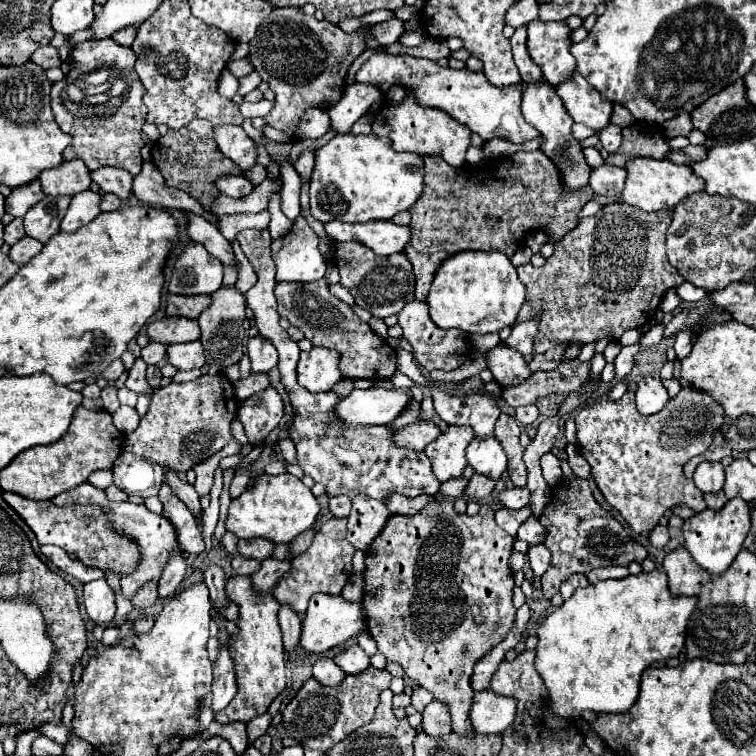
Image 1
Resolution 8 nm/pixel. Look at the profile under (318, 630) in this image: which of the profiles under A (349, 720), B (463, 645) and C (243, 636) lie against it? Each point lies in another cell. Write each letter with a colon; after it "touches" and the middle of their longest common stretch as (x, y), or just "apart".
A: apart
B: touches (365, 616)
C: apart

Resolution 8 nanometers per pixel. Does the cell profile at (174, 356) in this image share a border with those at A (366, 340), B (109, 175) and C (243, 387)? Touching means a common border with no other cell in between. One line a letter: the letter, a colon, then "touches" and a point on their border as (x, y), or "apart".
A: apart
B: apart
C: apart

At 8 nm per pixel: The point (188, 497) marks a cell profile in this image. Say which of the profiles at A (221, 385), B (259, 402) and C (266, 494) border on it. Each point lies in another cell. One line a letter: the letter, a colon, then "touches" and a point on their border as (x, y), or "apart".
A: touches (172, 469)
B: apart
C: apart

